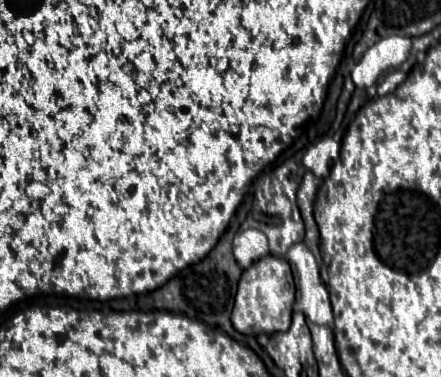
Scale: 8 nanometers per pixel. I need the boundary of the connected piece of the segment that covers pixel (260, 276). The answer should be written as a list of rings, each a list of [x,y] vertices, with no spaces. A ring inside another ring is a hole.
[[[267,255],[243,271],[235,295],[231,323],[243,335],[261,335],[261,333],[271,335],[287,331],[291,325],[293,301],[295,301],[295,285],[289,263],[283,257]]]

